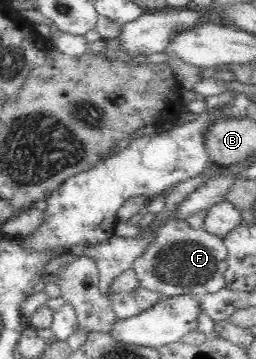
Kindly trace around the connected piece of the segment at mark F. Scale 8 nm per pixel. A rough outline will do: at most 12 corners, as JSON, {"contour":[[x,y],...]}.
{"contour":[[169,219],[134,263],[167,297],[226,288],[224,239]]}

